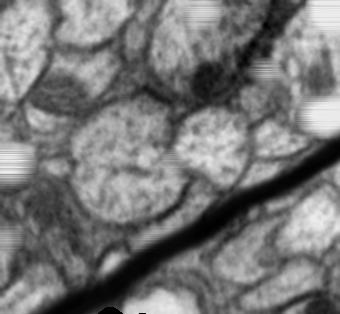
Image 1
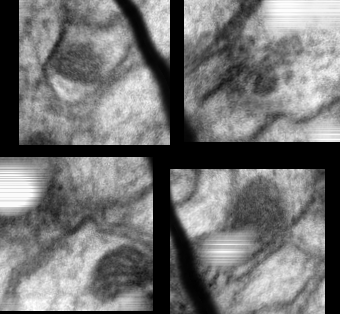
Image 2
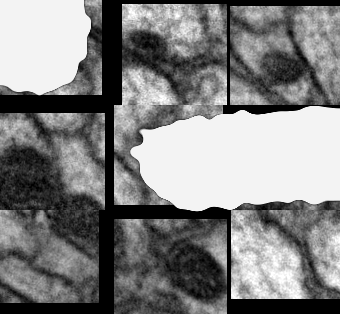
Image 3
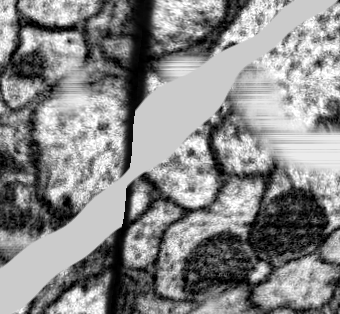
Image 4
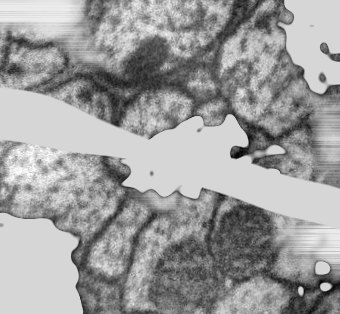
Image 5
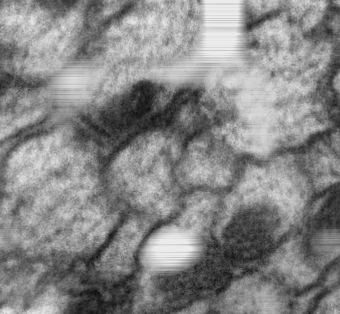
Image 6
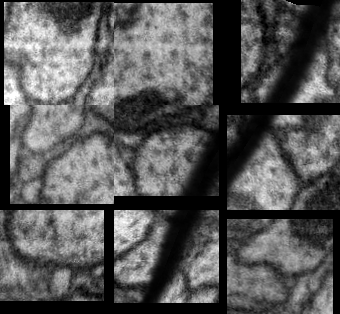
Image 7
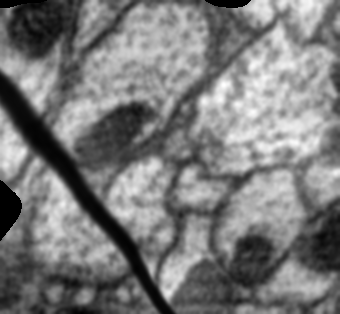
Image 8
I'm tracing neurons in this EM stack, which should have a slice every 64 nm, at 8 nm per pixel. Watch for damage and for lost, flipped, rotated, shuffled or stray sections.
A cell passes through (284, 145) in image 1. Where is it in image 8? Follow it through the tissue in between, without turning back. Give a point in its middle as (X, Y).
(195, 192)

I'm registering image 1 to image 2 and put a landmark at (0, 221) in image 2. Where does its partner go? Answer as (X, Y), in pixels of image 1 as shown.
(24, 254)

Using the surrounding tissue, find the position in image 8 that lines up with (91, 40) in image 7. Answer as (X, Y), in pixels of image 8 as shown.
(63, 59)

